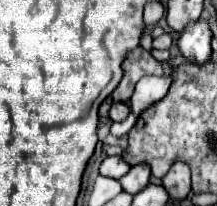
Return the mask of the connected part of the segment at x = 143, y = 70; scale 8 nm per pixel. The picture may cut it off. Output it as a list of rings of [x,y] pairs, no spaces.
[[[139,47],[139,49],[135,49],[127,55],[127,59],[123,61],[123,71],[125,71],[125,75],[123,75],[121,83],[117,85],[117,89],[101,103],[101,117],[107,117],[111,103],[129,101],[129,97],[133,93],[133,87],[141,77],[163,75],[163,65],[149,51],[143,51]]]

